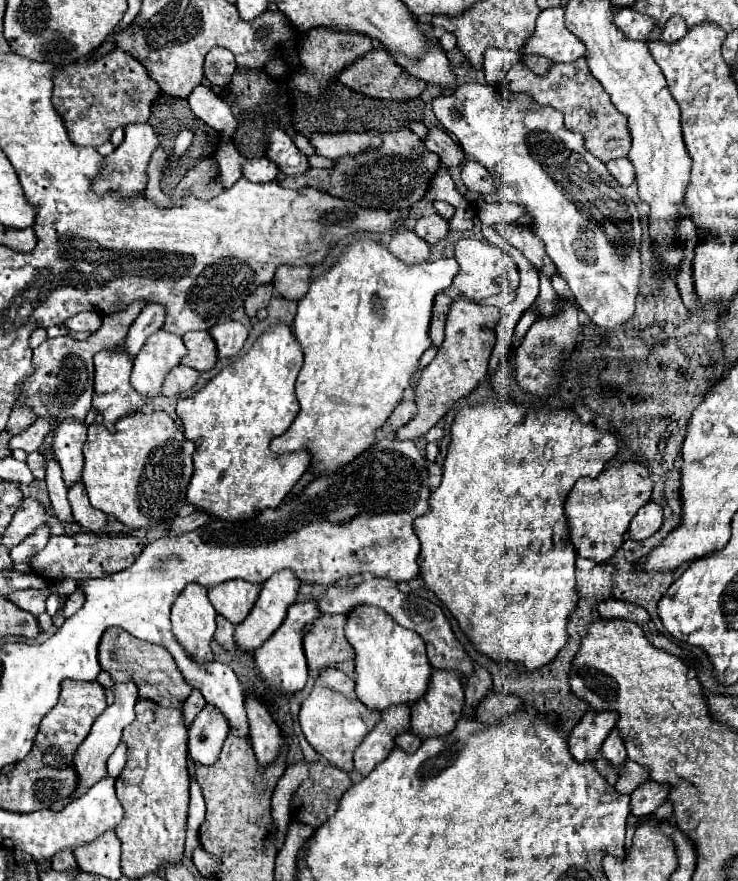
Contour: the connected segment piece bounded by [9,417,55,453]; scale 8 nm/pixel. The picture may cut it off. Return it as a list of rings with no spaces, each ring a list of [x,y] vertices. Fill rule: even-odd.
[[[39,417],[29,429],[25,429],[25,431],[21,431],[21,433],[17,433],[17,435],[11,437],[9,449],[11,449],[11,451],[23,449],[23,451],[27,451],[27,453],[37,451],[37,449],[41,447],[41,443],[43,443],[45,435],[53,429],[53,425],[55,425],[55,423],[53,423],[51,419]]]

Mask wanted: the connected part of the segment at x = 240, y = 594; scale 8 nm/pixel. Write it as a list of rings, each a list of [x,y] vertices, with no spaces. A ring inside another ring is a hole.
[[[233,579],[209,589],[209,601],[219,615],[229,619],[233,625],[239,625],[247,617],[253,603],[257,601],[259,591],[261,591],[259,583]]]

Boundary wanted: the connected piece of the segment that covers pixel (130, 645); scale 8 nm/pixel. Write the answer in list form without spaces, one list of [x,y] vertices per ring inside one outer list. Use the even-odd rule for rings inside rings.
[[[109,627],[105,631],[105,637],[101,637],[99,663],[115,681],[133,679],[139,689],[139,697],[153,699],[161,705],[179,705],[189,697],[191,687],[185,683],[185,679],[181,679],[181,673],[177,671],[177,665],[173,663],[169,651],[161,645],[137,639],[121,627]]]

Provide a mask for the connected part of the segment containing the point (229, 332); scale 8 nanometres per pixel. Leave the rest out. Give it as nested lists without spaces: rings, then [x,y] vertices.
[[[225,319],[209,329],[209,335],[217,343],[219,357],[233,357],[243,349],[243,343],[247,339],[247,329],[233,319]]]

